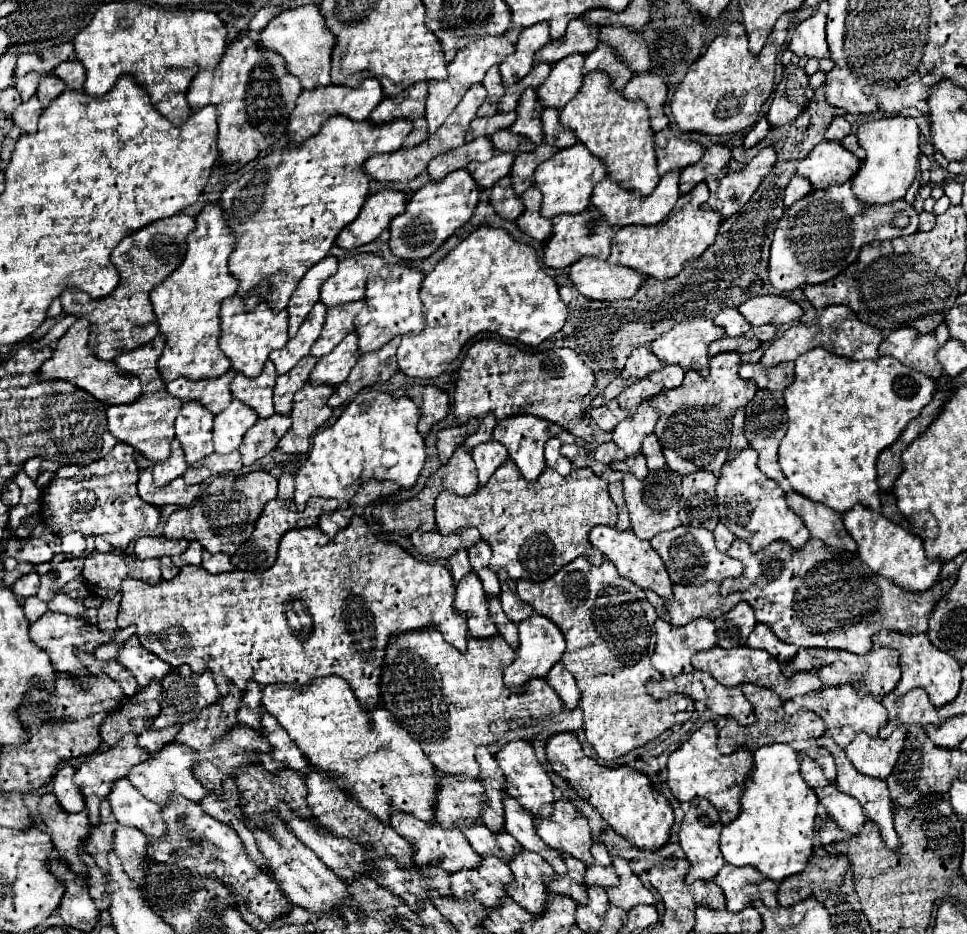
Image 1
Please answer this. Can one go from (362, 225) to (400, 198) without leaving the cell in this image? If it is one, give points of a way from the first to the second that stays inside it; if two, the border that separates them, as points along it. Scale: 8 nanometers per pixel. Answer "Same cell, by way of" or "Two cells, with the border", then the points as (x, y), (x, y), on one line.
Same cell, by way of (373, 228)

